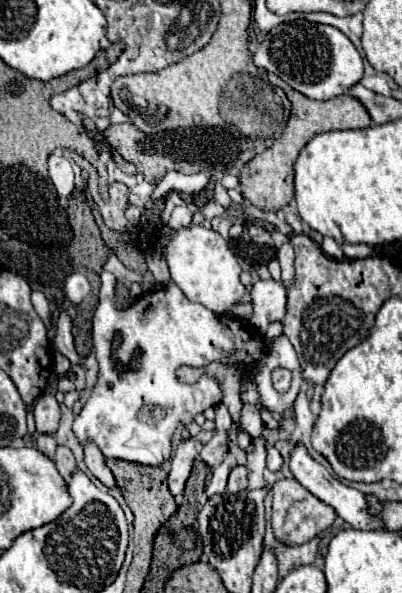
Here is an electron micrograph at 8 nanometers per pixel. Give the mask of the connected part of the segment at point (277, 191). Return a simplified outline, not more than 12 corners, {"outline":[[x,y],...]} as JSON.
{"outline":[[277,75],[293,109],[283,135],[239,175],[243,197],[265,211],[295,195],[299,151],[323,131],[365,129],[351,95],[315,101]]}

